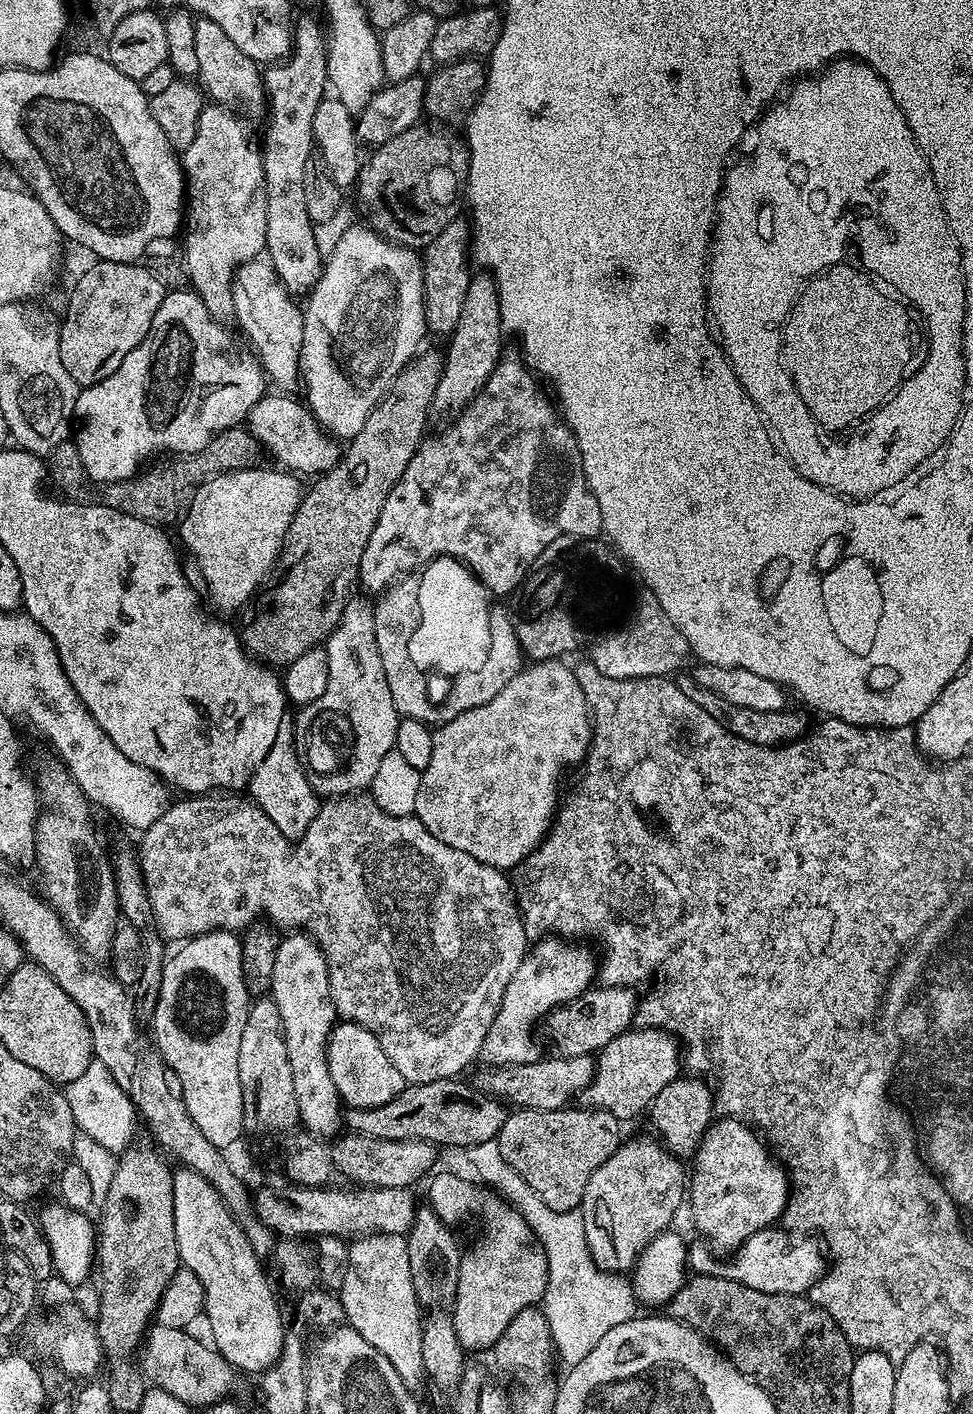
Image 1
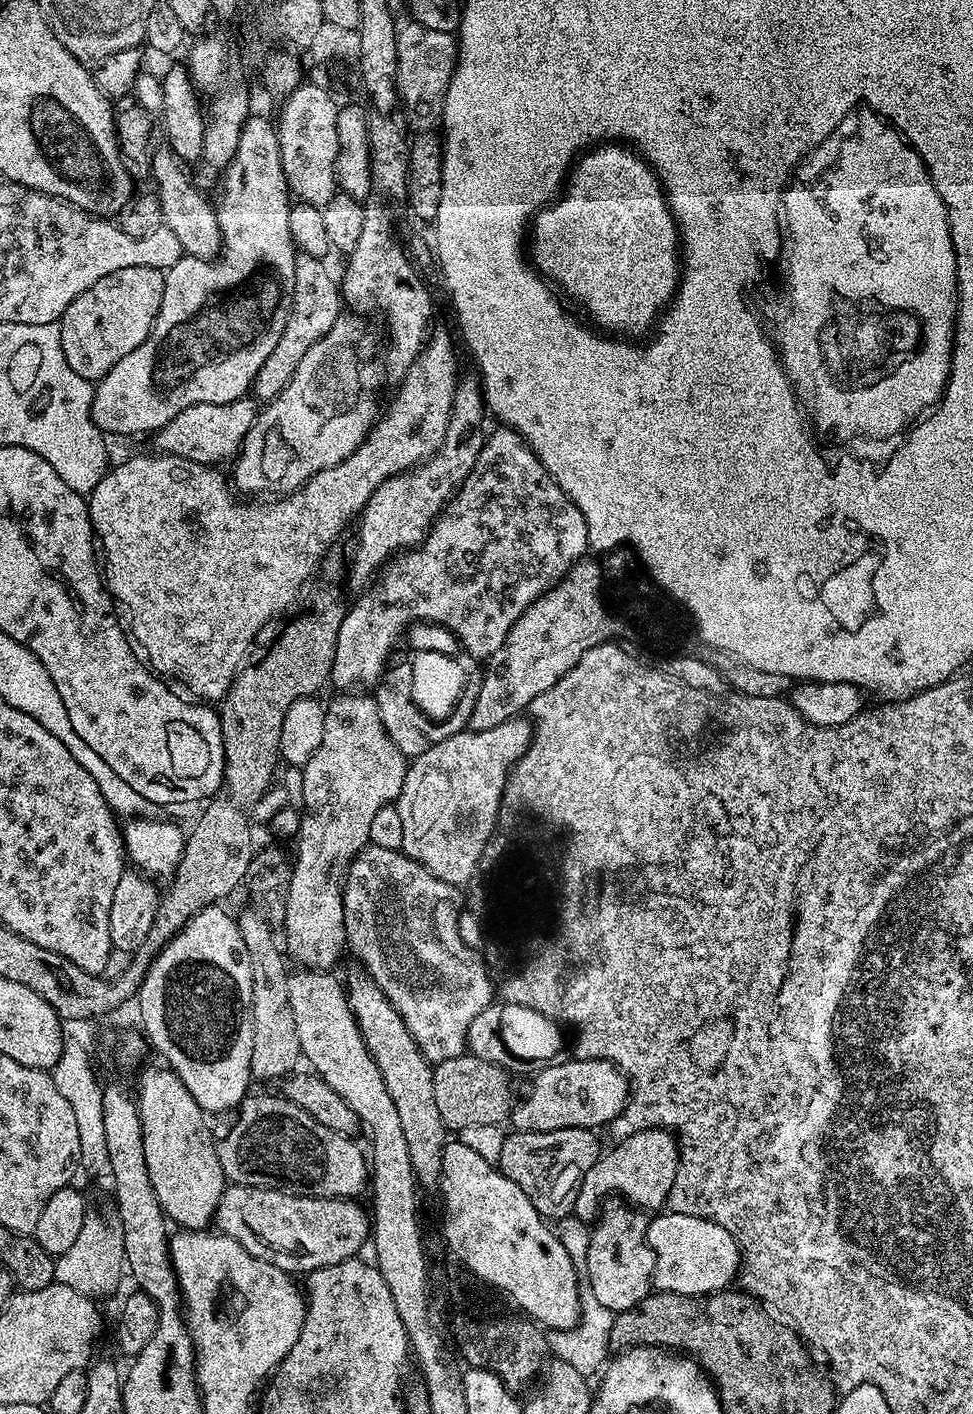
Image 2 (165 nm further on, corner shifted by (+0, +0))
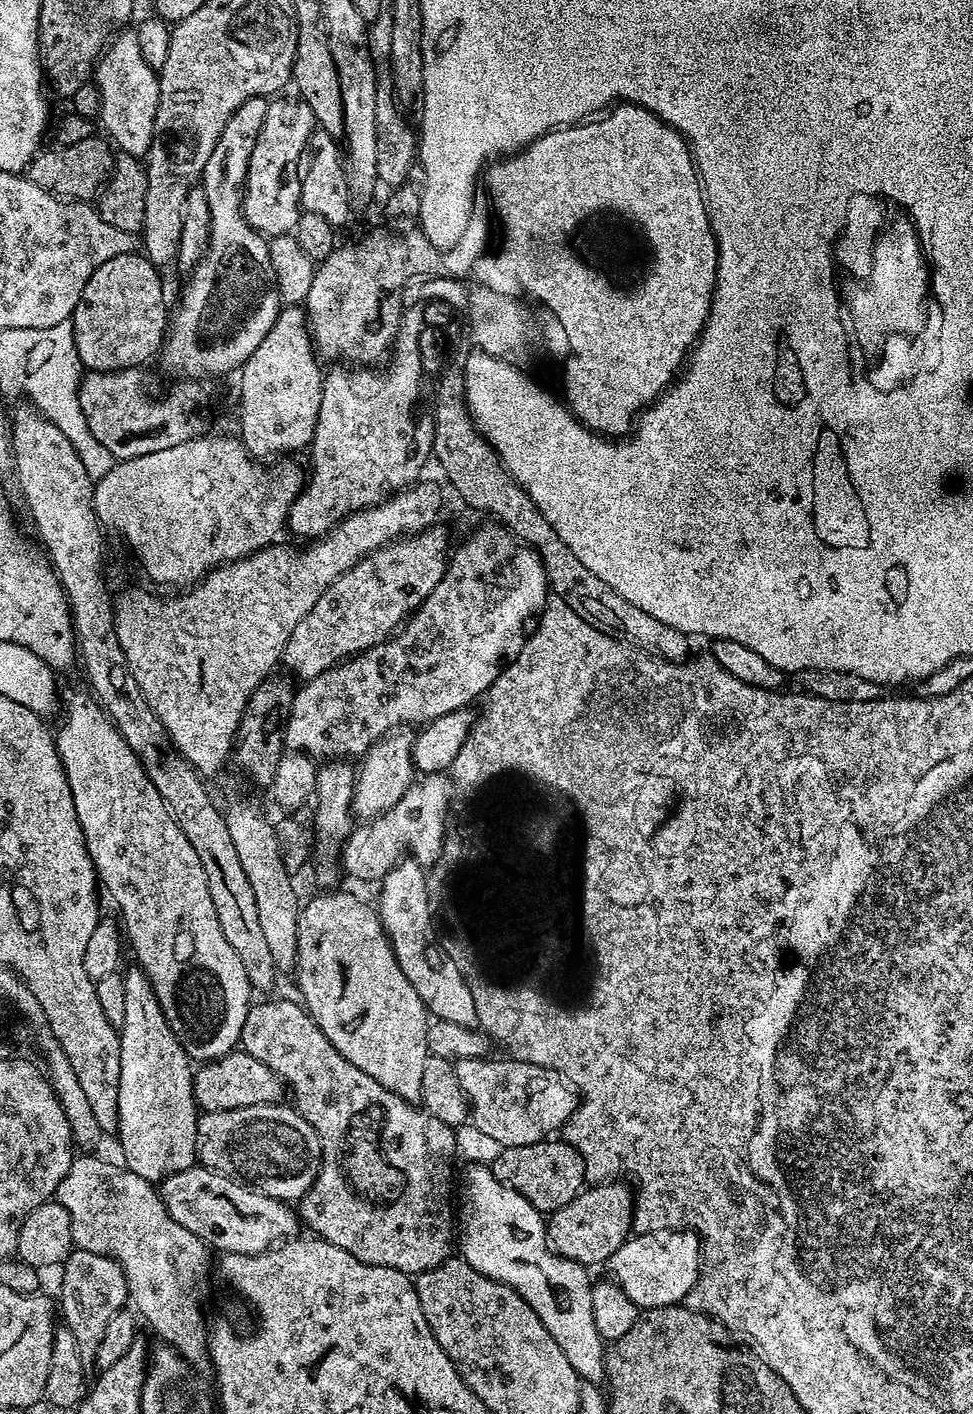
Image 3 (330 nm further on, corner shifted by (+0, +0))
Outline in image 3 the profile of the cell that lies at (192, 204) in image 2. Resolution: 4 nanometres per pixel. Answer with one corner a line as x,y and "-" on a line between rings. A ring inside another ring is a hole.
121,31
105,47
94,65
94,83
100,92
98,120
107,139
114,142
121,153
147,157
154,138
154,118
158,114
160,77
157,69
151,68
146,58
142,58
135,31

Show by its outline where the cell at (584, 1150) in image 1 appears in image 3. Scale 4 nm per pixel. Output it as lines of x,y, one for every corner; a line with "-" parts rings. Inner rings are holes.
562,1138
539,1140
530,1146
510,1146
501,1148
498,1158
490,1166
495,1176
503,1184
509,1184
522,1198
526,1198
541,1214
551,1214
569,1204
585,1187
584,1156
574,1146
567,1144

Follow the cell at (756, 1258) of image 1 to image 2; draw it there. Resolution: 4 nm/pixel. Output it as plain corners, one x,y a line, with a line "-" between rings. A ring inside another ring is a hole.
671,1210
661,1211
653,1215
648,1222
648,1244
656,1255
656,1265
652,1275
652,1283
659,1291
677,1292
687,1296
706,1296
710,1292
722,1292
728,1284
737,1279
742,1267
740,1245
735,1236
722,1225
706,1218
698,1218
690,1214
678,1214

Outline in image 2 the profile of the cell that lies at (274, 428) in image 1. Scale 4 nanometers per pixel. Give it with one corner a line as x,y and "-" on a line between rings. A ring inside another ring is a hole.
252,398
225,404
195,404
182,410
182,414
178,414
170,422
160,425
155,433
156,444
160,447
157,449
170,456
181,456
190,462
209,466
223,465
223,460
231,461
239,453
257,415
258,404

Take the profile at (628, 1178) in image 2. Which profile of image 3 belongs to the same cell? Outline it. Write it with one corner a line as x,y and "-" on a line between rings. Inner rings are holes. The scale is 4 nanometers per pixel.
609,1181
583,1189
569,1204
551,1213
548,1226
549,1243
561,1256
587,1268
607,1263
614,1251
631,1235
634,1226
635,1197
621,1181

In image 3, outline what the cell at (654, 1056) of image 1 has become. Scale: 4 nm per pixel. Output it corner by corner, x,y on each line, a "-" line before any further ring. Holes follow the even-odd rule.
515,1058
492,1059
457,1060
454,1064
461,1089
470,1105
471,1123
476,1124
478,1130
485,1131
490,1138
494,1138
501,1148
530,1146
559,1133
578,1107
578,1092
569,1080
558,1070
550,1070
546,1066
522,1062

